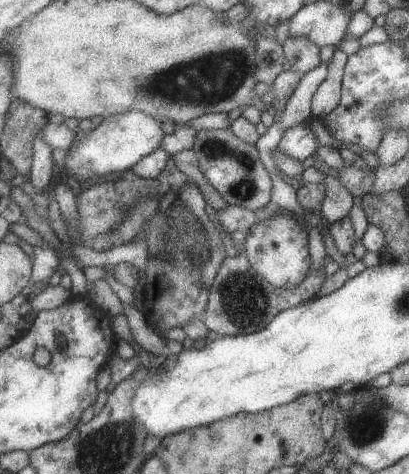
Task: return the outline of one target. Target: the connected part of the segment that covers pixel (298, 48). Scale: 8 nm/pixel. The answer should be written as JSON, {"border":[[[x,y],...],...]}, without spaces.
{"border":[[[289,37],[284,43],[283,49],[285,52],[285,59],[286,61],[290,62],[292,71],[294,72],[304,75],[306,73],[309,73],[310,71],[313,71],[320,63],[322,63],[322,59],[320,59],[320,49],[305,38]]]}

